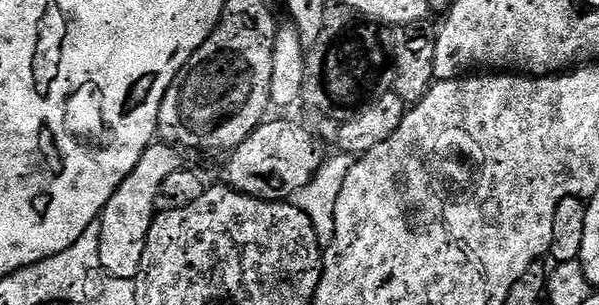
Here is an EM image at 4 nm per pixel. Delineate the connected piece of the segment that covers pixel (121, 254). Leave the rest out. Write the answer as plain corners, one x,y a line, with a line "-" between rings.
152,143
142,154
133,172
118,186
117,192
113,192
109,204
103,209
99,222
99,265
114,277
134,279
138,276
141,256
145,256
145,240
149,236
151,222
157,213
157,192
162,181
170,173
181,168
177,153
178,149
170,143

